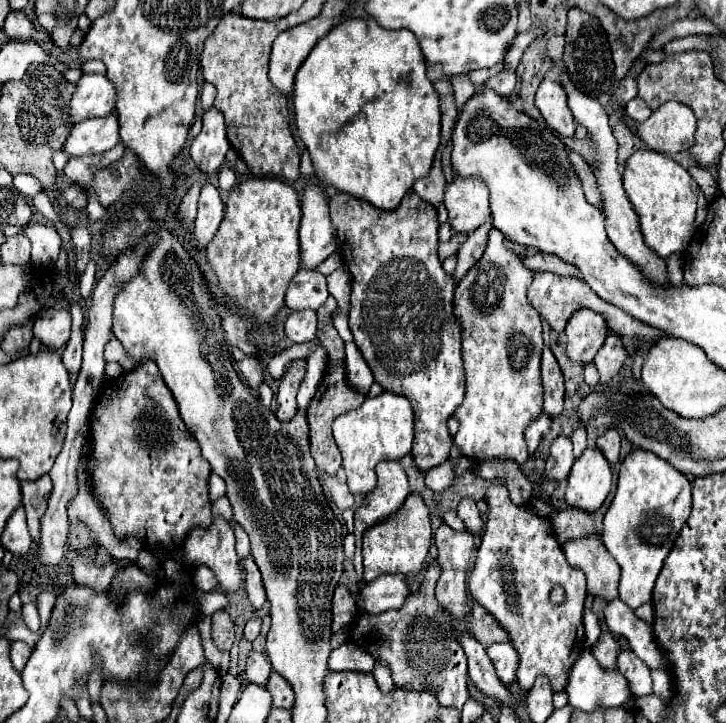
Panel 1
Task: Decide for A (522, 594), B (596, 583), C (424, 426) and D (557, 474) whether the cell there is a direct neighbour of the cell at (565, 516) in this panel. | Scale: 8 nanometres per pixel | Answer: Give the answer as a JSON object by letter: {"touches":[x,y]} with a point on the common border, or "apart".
{"A":{"touches":[554,533]},"B":{"touches":[577,537]},"C":"apart","D":"apart"}

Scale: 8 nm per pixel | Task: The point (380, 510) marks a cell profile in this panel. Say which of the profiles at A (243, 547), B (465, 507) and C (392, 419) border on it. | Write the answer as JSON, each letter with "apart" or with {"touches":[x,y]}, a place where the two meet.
{"A":"apart","B":"apart","C":{"touches":[374,473]}}

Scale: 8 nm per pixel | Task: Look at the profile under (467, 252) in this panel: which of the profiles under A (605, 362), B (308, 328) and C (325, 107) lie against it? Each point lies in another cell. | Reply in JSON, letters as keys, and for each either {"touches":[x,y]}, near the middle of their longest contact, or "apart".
{"A":"apart","B":"apart","C":"apart"}

